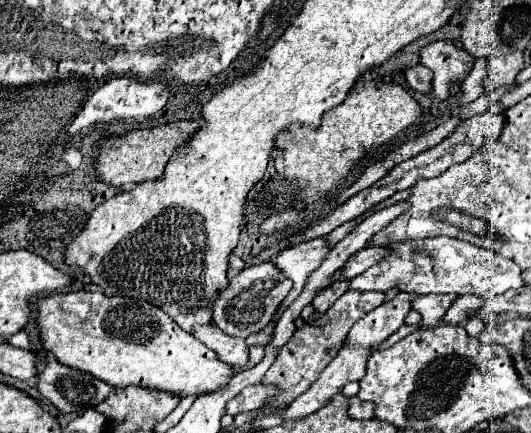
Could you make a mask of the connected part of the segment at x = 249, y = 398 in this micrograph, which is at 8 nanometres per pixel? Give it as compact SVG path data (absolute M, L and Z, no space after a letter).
M258 383L254 387L246 387L242 393L238 393L226 405L226 411L228 411L228 415L238 415L238 413L244 413L244 411L260 409L276 393L278 393L278 387L270 387L270 385L264 385L264 383Z

